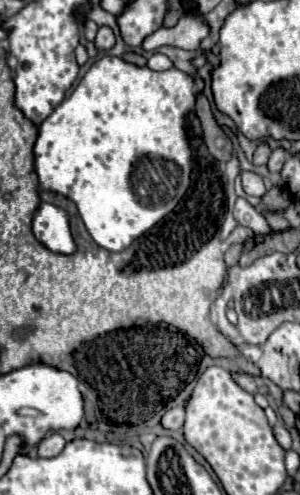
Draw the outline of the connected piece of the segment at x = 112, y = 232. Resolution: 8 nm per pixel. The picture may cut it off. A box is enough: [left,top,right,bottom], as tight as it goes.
[34,56,204,252]

